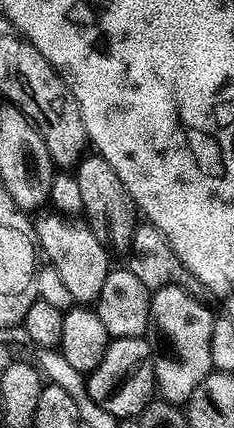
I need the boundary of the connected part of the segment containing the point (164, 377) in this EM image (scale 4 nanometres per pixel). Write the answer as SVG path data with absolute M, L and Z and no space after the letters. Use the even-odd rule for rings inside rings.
M171 284L170 286L157 288L152 292L152 318L150 324L154 332L156 328L157 334L160 335L160 344L164 347L161 352L159 349L154 360L156 386L159 395L167 403L177 406L187 405L190 394L194 394L194 390L198 390L198 382L202 382L202 378L206 378L214 370L210 358L210 333L214 330L214 322L217 317L198 297L191 296L187 292L188 290L187 287Z

